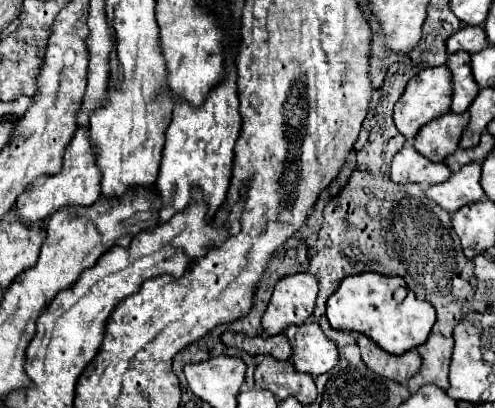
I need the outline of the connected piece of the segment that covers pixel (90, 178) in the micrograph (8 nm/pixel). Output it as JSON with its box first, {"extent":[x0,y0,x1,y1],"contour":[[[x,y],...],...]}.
{"extent":[16,128,100,226],"contour":[[[78,128],[72,142],[66,148],[62,170],[56,176],[38,178],[18,200],[16,210],[20,214],[20,220],[26,226],[32,226],[36,222],[42,222],[50,218],[60,208],[68,206],[92,206],[100,198],[100,172],[94,168],[94,156],[92,156],[92,144],[88,140],[88,130]]]}

